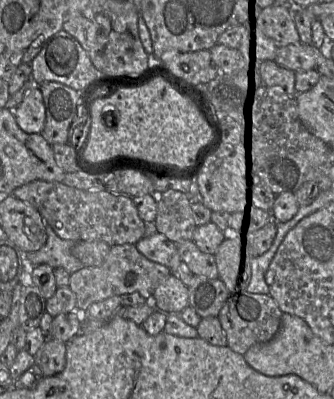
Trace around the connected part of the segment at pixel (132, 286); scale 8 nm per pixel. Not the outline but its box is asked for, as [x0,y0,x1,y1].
[69,244,170,313]

